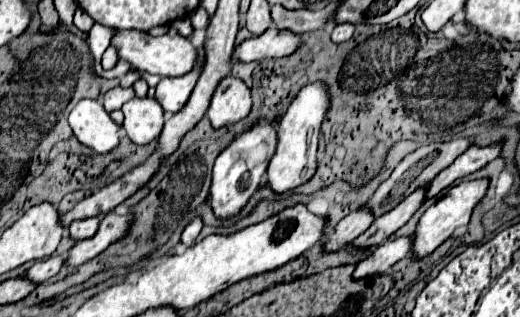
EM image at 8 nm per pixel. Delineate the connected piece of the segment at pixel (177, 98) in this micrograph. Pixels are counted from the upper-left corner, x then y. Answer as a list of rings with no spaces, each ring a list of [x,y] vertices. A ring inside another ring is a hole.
[[[200,46],[196,64],[194,64],[194,68],[188,74],[176,76],[176,78],[162,78],[158,82],[156,100],[160,102],[160,106],[164,108],[166,114],[178,112],[188,102],[188,96],[190,96],[192,88],[196,86],[204,64],[206,64],[206,50],[204,50],[204,46]]]

